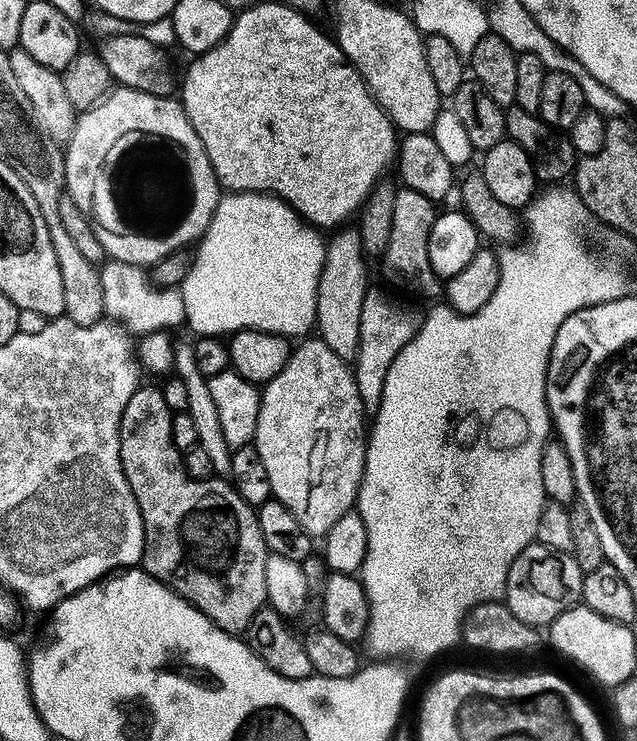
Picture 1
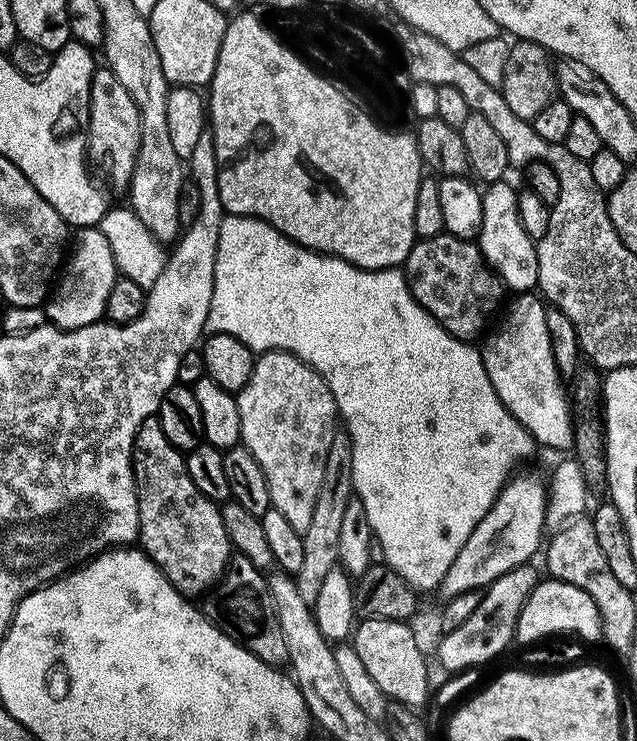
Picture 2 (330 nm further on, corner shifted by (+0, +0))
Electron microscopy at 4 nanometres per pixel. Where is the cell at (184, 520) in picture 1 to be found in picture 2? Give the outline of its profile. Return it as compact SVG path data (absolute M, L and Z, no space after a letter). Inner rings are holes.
M156 416L146 418L146 422L138 426L138 434L132 447L132 471L136 474L136 497L140 503L139 547L183 596L203 597L219 584L220 577L227 572L234 549L228 540L226 526L222 526L222 514L217 501L196 491L194 482L190 482L190 474L186 470L185 453L178 451L170 442L170 438L166 438L165 432L162 431L162 422Z

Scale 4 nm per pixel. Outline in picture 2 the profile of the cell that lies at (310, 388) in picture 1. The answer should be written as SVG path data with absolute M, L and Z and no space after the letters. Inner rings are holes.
M266 352L257 355L254 374L250 382L236 396L238 418L240 419L240 439L244 447L258 458L262 474L266 474L266 486L270 486L272 507L294 526L294 530L303 533L310 527L310 517L314 514L314 498L318 498L318 489L322 486L322 470L326 470L326 454L330 442L338 430L336 399L326 386L326 382L297 356L288 352Z

